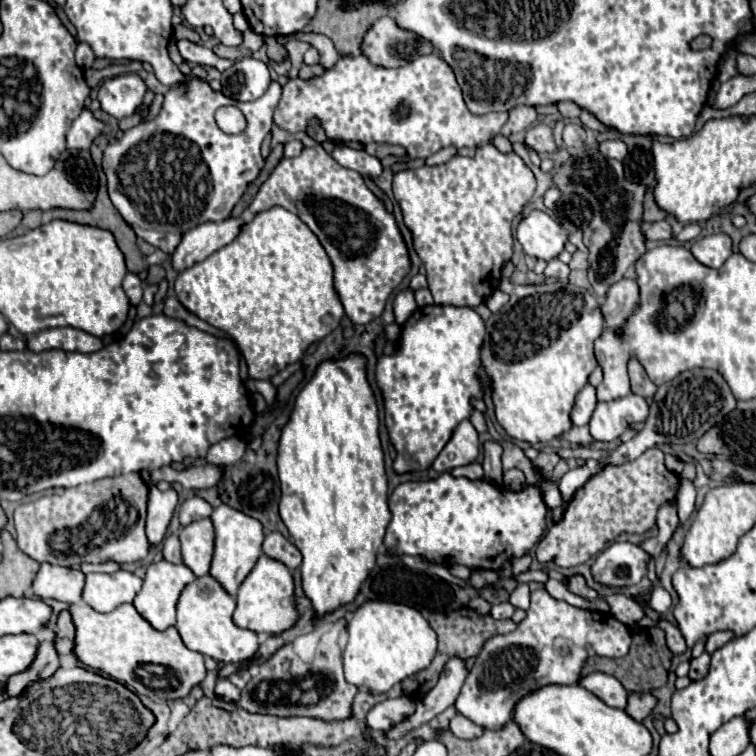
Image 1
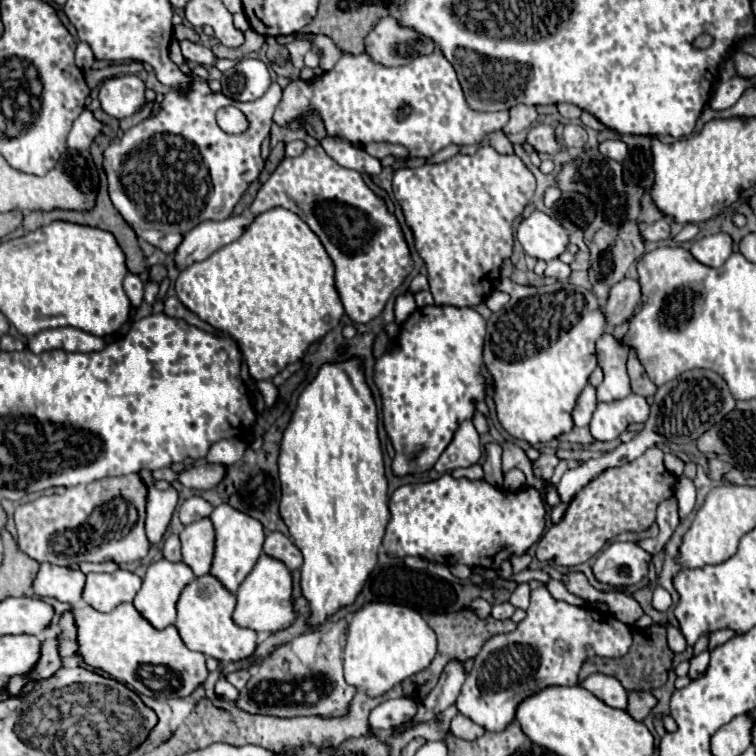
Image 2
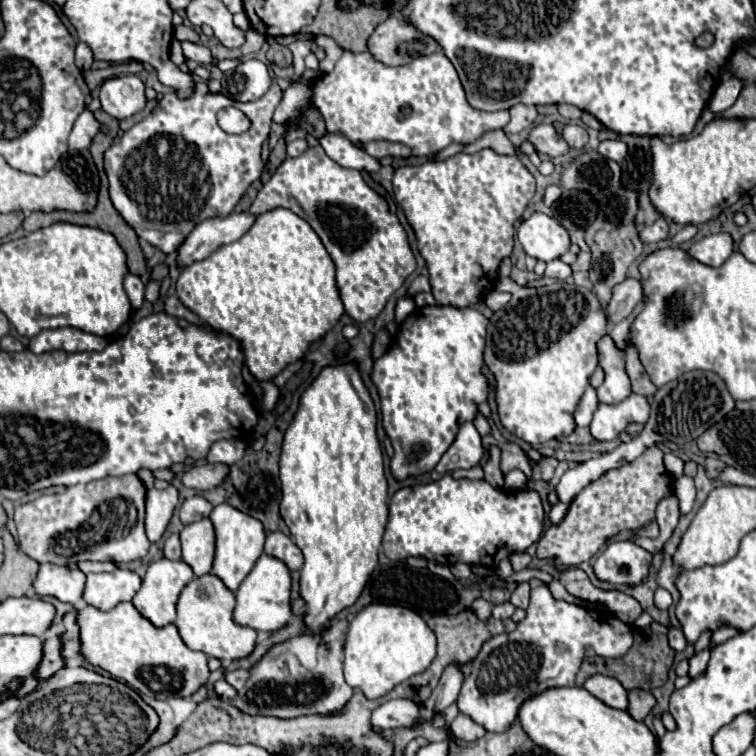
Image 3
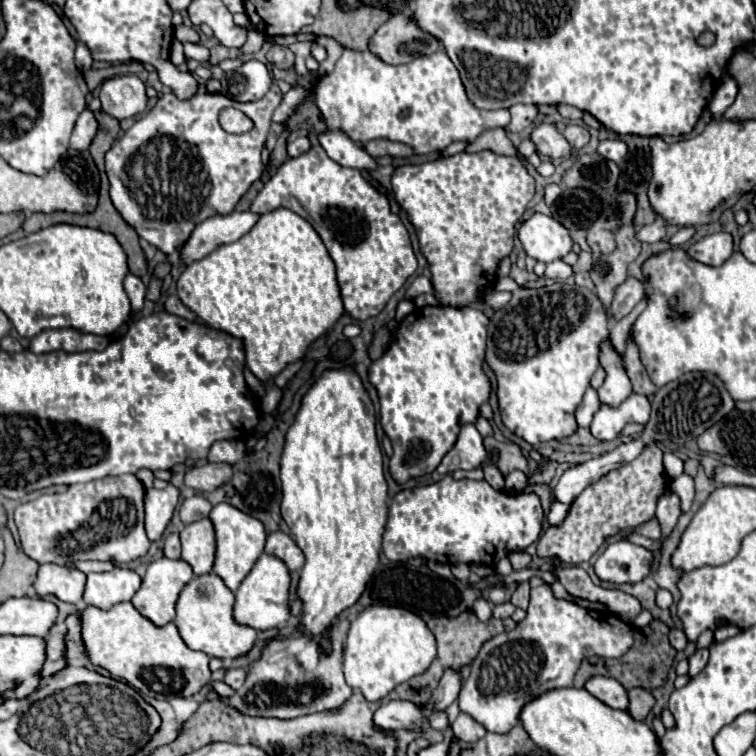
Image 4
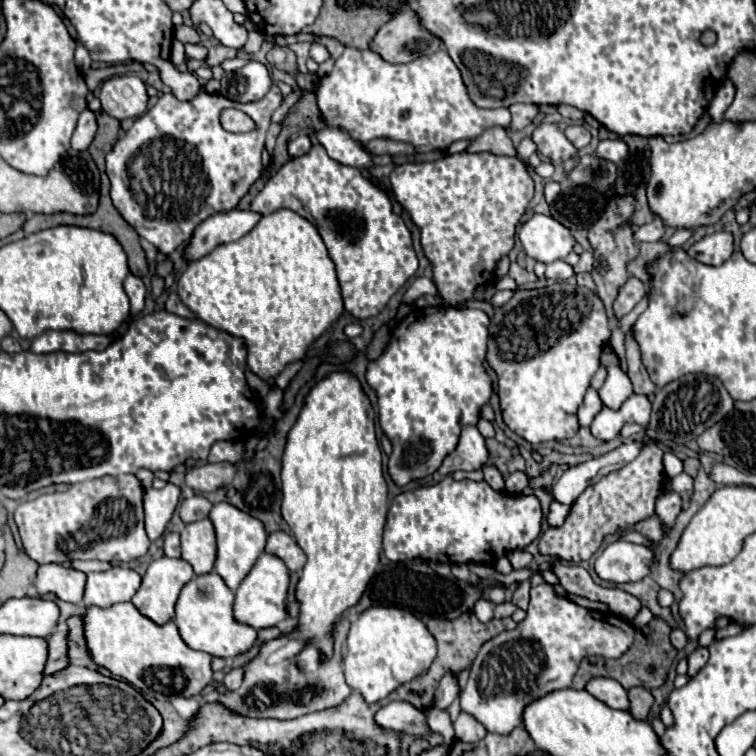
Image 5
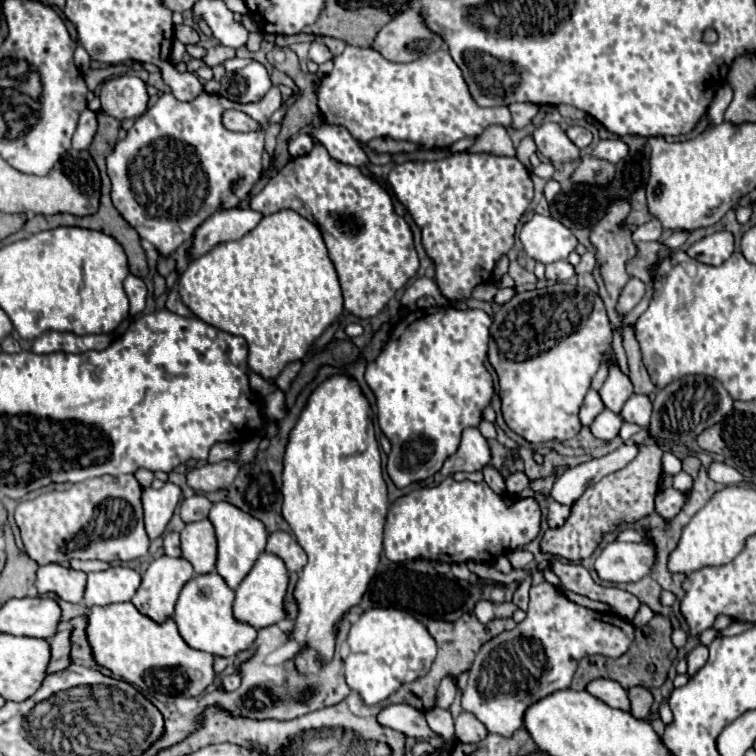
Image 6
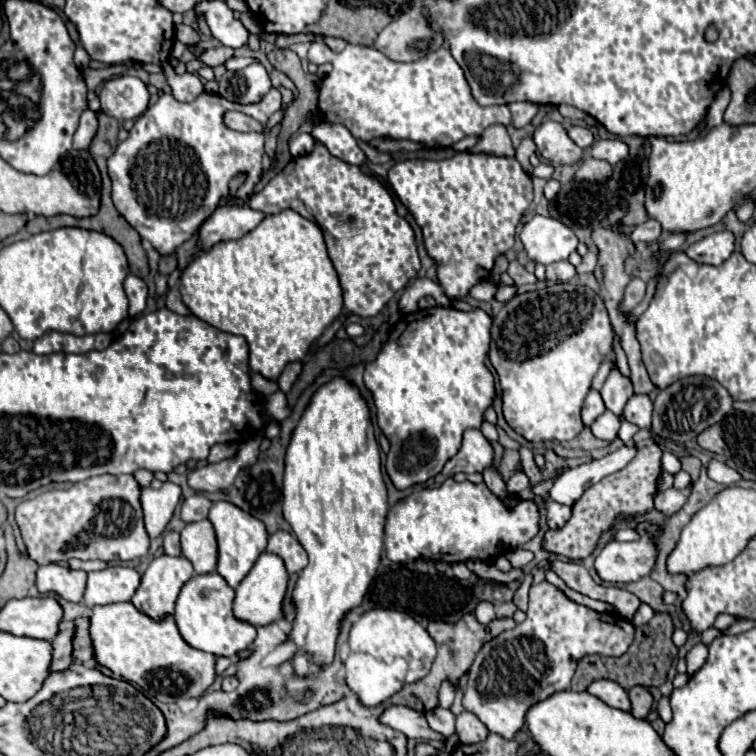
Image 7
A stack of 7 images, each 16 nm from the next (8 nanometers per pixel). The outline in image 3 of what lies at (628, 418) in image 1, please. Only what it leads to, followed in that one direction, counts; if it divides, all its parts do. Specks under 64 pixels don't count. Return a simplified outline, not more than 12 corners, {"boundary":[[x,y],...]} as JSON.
{"boundary":[[630,394],[616,406],[600,404],[590,432],[614,440],[630,422],[646,424],[646,396]]}

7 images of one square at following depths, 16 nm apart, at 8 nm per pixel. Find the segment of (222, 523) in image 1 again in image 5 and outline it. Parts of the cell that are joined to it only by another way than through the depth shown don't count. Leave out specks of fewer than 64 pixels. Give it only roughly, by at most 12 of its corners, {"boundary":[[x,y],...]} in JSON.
{"boundary":[[228,502],[214,504],[214,570],[230,590],[264,552],[260,520]]}

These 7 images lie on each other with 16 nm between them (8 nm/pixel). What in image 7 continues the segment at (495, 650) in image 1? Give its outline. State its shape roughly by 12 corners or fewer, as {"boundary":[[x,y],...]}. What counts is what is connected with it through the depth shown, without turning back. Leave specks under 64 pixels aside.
{"boundary":[[548,584],[486,642],[464,708],[512,740],[580,656],[622,656],[634,626]]}

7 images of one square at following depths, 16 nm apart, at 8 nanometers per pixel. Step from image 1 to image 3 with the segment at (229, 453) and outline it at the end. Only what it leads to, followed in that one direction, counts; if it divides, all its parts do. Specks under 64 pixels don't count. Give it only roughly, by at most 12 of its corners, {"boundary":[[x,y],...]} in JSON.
{"boundary":[[218,440],[208,462],[234,464],[246,452],[242,440]]}

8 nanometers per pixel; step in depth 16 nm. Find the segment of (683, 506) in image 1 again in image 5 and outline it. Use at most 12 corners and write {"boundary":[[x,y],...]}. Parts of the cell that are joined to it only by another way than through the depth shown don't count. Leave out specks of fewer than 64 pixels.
{"boundary":[[686,472],[672,480],[672,488],[682,494],[684,506],[692,498],[692,478]]}

